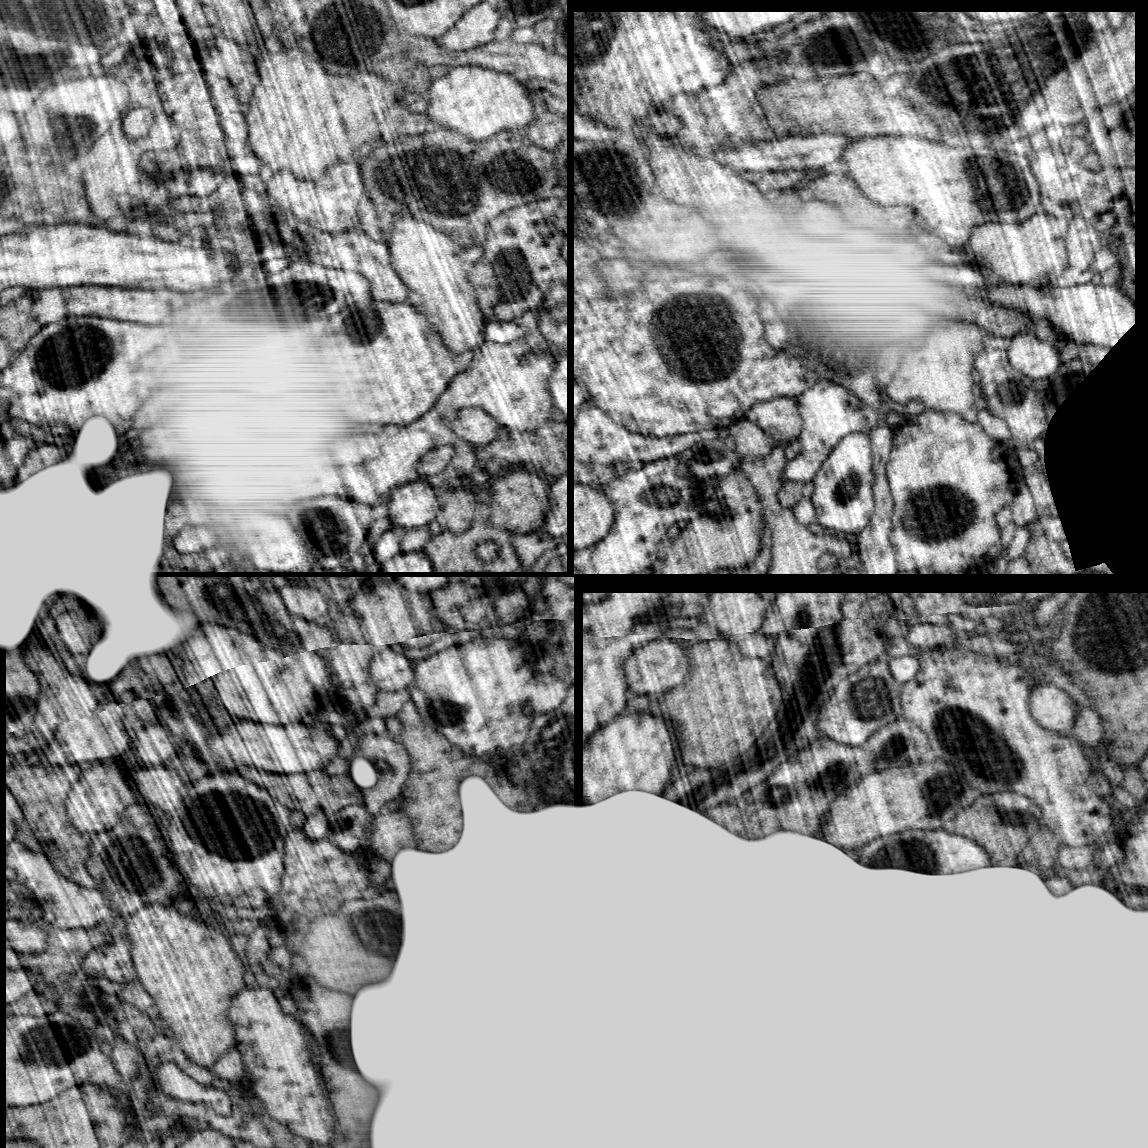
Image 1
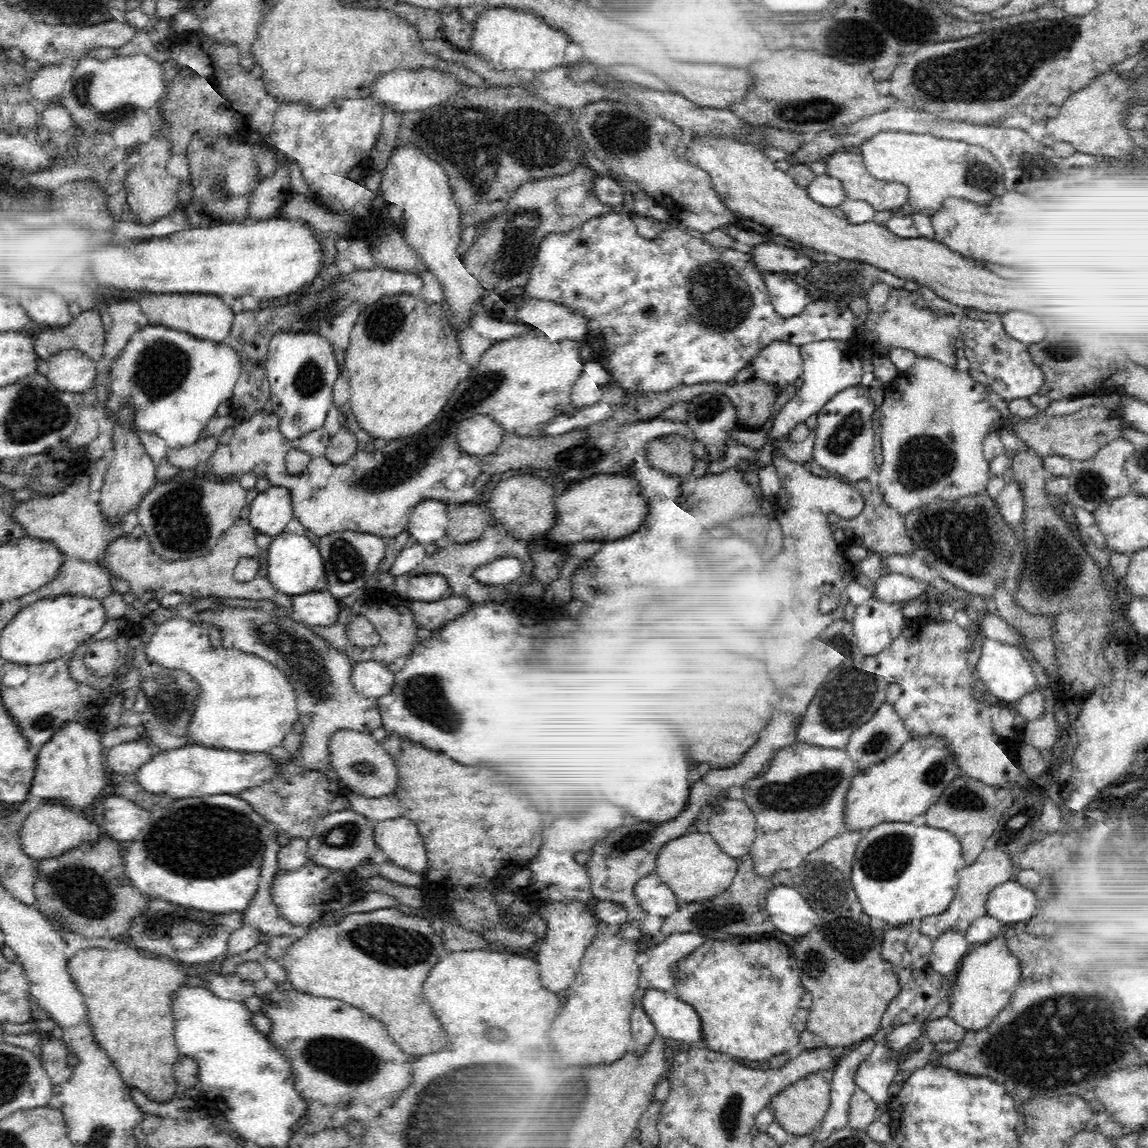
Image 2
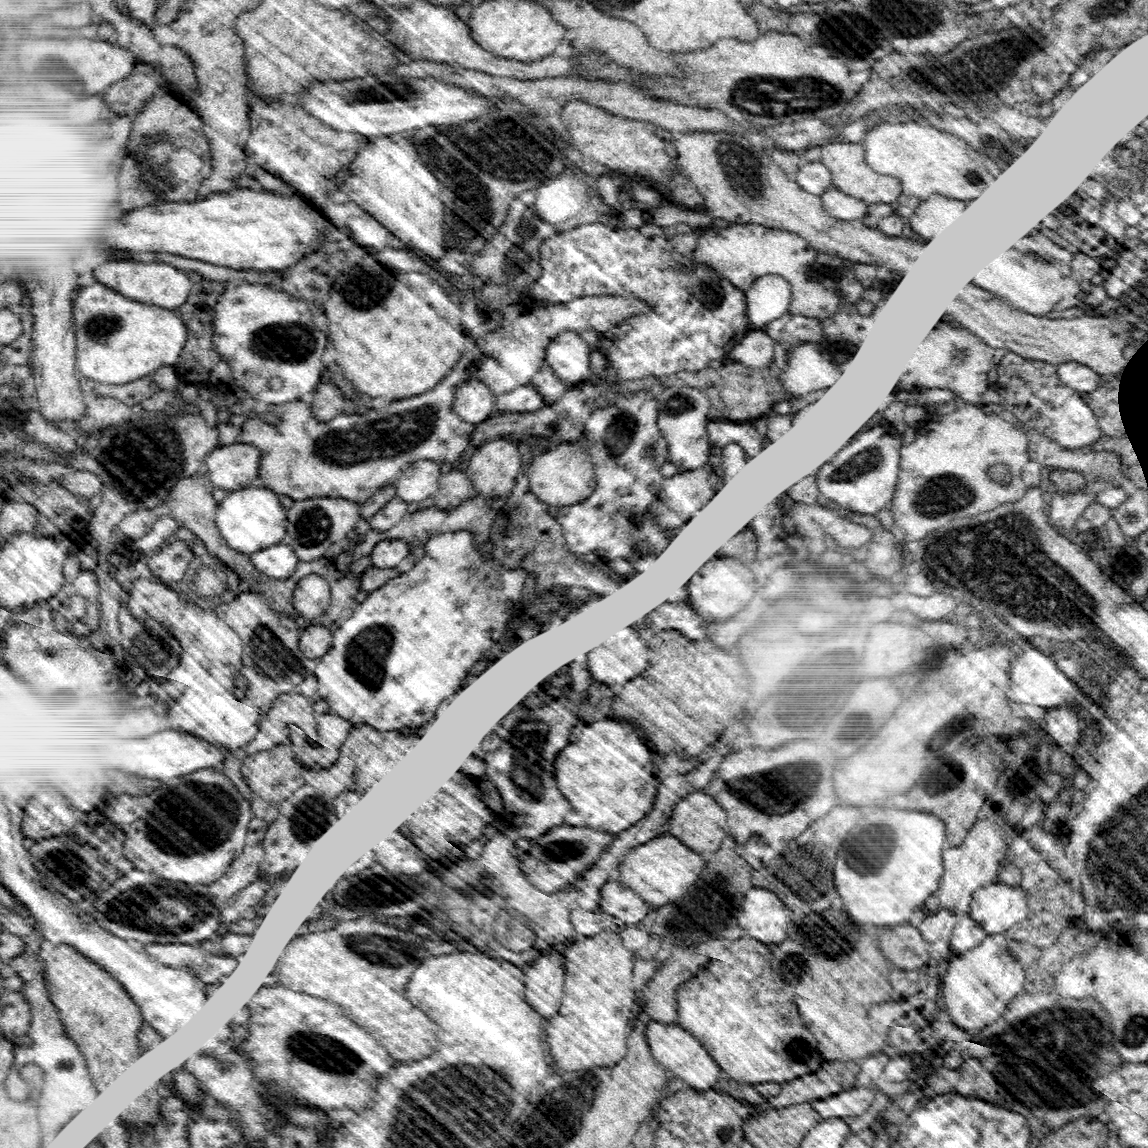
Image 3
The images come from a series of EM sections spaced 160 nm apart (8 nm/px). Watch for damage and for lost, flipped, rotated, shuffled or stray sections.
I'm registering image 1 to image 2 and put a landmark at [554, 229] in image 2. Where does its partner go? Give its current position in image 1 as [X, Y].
[546, 259]

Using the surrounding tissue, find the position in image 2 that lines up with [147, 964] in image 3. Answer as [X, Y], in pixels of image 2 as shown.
[172, 981]

